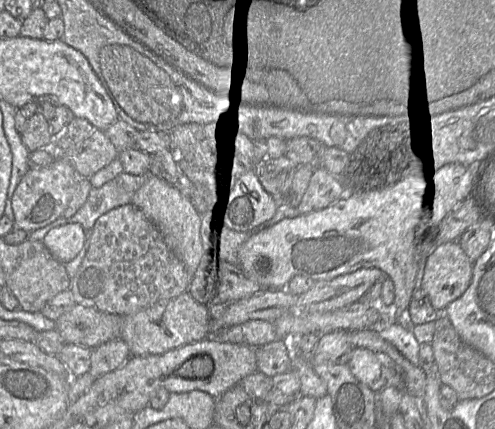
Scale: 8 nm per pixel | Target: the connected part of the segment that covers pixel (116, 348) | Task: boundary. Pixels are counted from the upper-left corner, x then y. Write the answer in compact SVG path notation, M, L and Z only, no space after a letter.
M122 337L110 340L92 349L89 371L100 377L122 366L130 357L129 347Z

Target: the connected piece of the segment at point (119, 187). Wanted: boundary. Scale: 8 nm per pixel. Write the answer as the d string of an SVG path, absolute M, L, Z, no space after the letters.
M116 158L106 167L102 168L94 175L92 175L90 178L88 178L90 183L92 184L92 189L88 195L86 202L76 212L75 215L73 215L70 218L65 218L62 216L57 220L53 221L52 223L46 225L45 227L30 232L28 238L30 240L42 241L45 235L51 229L68 223L81 224L86 233L87 230L93 229L94 225L96 224L100 216L104 215L112 209L131 203L134 194L148 179L147 176L148 175L133 175L124 172L124 168L121 161L118 158Z

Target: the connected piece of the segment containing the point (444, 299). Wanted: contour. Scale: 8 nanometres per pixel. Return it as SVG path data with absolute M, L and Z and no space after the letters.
M457 240L440 241L418 275L418 287L427 294L436 310L444 311L451 302L462 296L471 284L473 266L474 261L466 255Z

